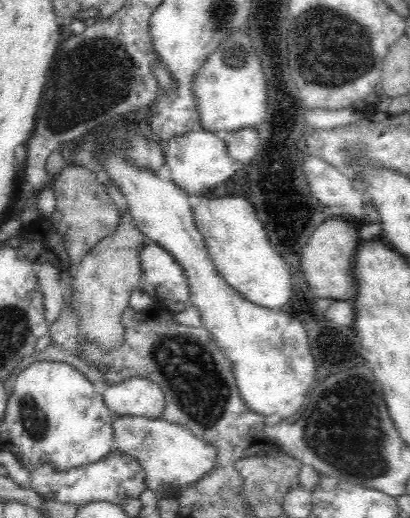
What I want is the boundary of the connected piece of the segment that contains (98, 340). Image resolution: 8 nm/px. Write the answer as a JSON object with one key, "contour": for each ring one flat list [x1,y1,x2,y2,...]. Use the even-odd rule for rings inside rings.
{"contour":[[104,180,108,196,119,208,121,217,118,228,100,240,72,270,73,306,78,314,78,332,86,335,92,343,100,345,106,351,113,351,124,338,126,327,121,322,124,310,129,308,130,295,139,287,142,269,140,269,140,250,148,242,145,235,132,221,132,215,127,211,120,188,111,180]]}

